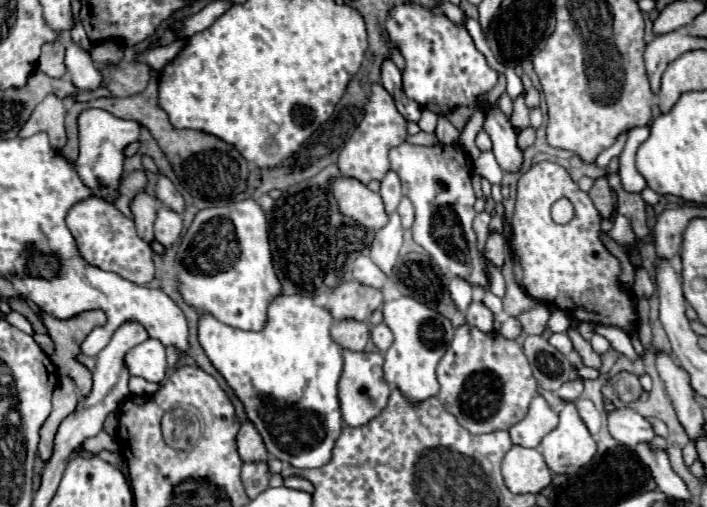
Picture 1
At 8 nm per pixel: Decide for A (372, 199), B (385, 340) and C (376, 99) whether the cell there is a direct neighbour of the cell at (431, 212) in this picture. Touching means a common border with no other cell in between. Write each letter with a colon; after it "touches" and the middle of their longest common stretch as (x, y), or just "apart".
A: apart
B: apart
C: touches (390, 150)

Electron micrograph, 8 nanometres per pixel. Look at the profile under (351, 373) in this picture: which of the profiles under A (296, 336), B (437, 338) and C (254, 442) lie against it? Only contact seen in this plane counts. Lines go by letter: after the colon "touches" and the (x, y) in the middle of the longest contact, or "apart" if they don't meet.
A: touches (338, 389)
B: touches (382, 372)
C: apart

